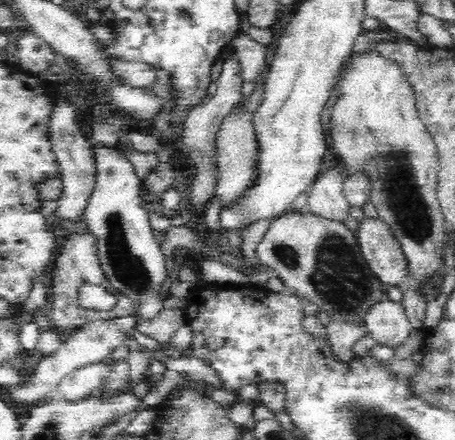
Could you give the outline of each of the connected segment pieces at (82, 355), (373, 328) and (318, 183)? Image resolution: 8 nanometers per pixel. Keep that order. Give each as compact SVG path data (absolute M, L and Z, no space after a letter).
M134 315L93 320L81 325L51 354L44 356L36 368L32 368L33 375L28 383L20 383L10 388L10 396L14 402L28 402L31 406L51 398L59 398L57 392L60 381L71 372L84 365L106 361L118 346L132 346L136 341L132 335L136 325Z
M390 299L372 306L364 325L368 334L376 340L376 344L395 349L408 340L413 329L403 303Z
M332 168L315 180L308 190L311 213L346 224L350 205L343 195L344 176Z

